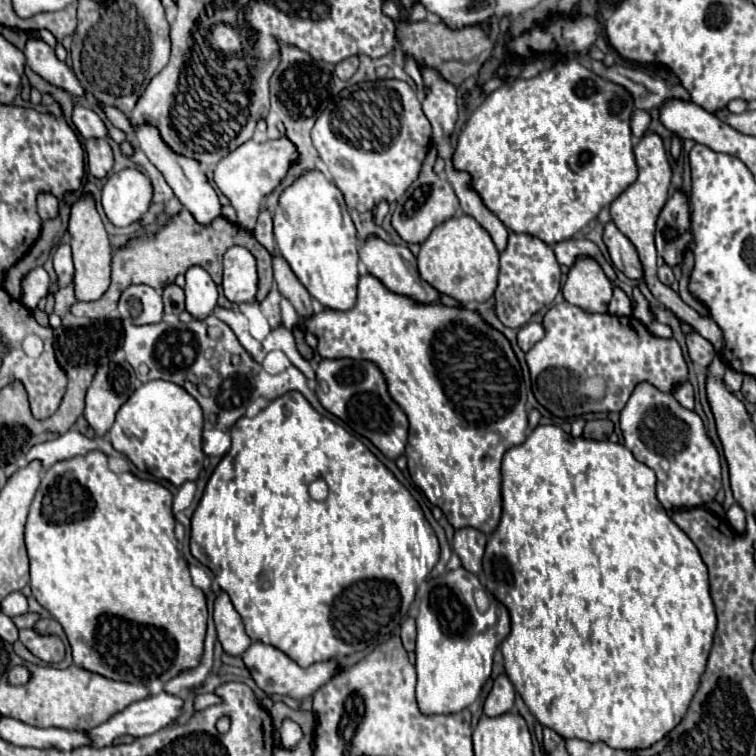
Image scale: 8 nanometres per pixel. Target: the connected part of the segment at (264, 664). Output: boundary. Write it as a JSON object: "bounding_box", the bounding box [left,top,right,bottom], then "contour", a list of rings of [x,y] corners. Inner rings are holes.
{"bounding_box":[242,643,338,699],"contour":[[[252,643],[242,653],[242,661],[246,669],[250,671],[250,677],[266,695],[274,693],[274,695],[286,695],[292,699],[306,699],[308,695],[312,695],[318,687],[322,687],[326,681],[332,679],[332,673],[338,667],[334,661],[324,661],[324,663],[314,663],[308,669],[304,669],[298,663],[294,663],[290,657],[282,655],[282,651],[266,643]]]}

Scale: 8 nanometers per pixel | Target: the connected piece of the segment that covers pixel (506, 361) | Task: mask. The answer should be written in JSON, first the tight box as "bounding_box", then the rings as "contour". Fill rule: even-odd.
{"bounding_box":[300,273,528,535],"contour":[[[370,273],[360,275],[358,299],[352,309],[322,309],[310,317],[300,317],[300,323],[316,335],[316,351],[320,357],[358,359],[378,365],[390,397],[400,405],[410,423],[406,458],[414,485],[426,493],[432,505],[444,511],[454,529],[476,527],[490,535],[500,523],[502,455],[522,443],[528,433],[526,387],[510,341],[468,307],[448,307],[440,301],[418,303],[412,297],[390,291]]]}

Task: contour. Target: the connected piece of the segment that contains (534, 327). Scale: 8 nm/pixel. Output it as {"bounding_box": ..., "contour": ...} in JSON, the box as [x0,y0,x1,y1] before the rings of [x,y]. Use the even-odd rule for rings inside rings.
{"bounding_box":[518,321,544,351],"contour":[[[530,321],[530,323],[526,323],[518,331],[518,345],[522,347],[522,351],[528,351],[542,337],[544,337],[544,325],[542,323],[536,323],[536,321]]]}

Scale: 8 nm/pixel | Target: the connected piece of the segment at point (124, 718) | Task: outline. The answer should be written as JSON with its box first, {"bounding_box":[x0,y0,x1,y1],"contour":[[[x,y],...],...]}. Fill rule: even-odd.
{"bounding_box":[88,691,182,747],"contour":[[[164,691],[158,693],[158,695],[148,695],[146,699],[130,703],[124,711],[114,713],[108,721],[104,721],[104,723],[88,729],[88,739],[92,741],[92,745],[104,747],[104,745],[110,745],[116,737],[122,737],[122,735],[132,735],[132,737],[152,735],[154,731],[158,731],[158,729],[170,725],[172,721],[176,721],[176,717],[180,715],[180,711],[182,711],[182,699],[180,697],[164,693]]]}

